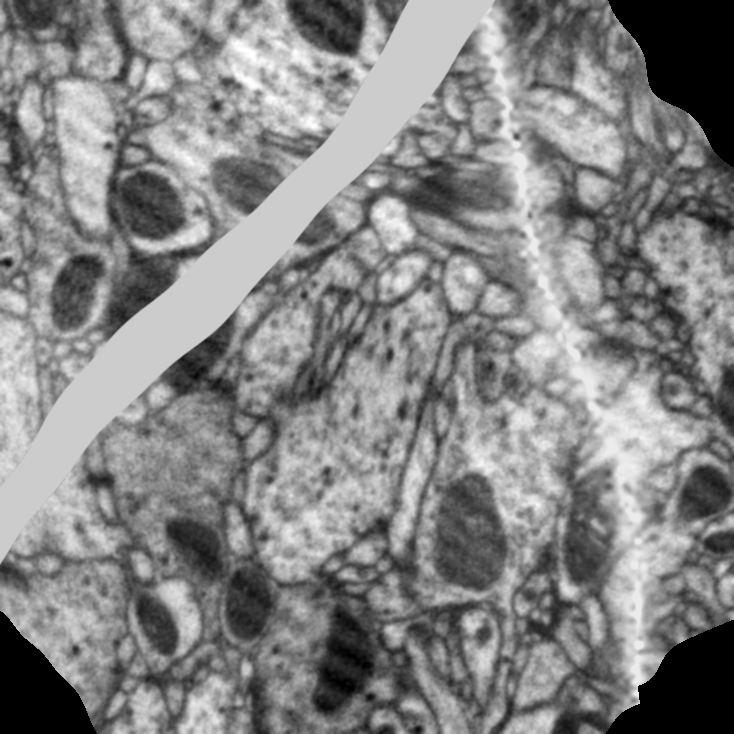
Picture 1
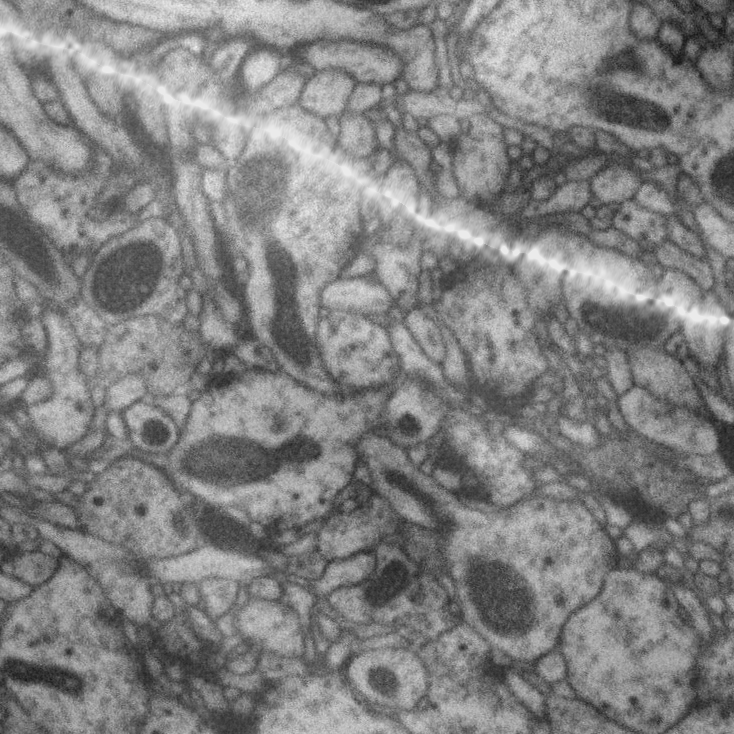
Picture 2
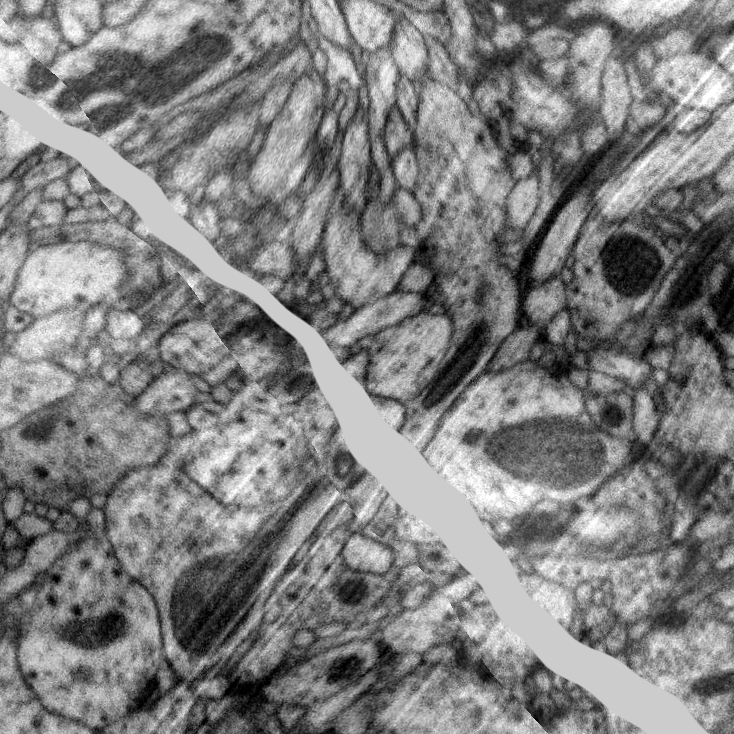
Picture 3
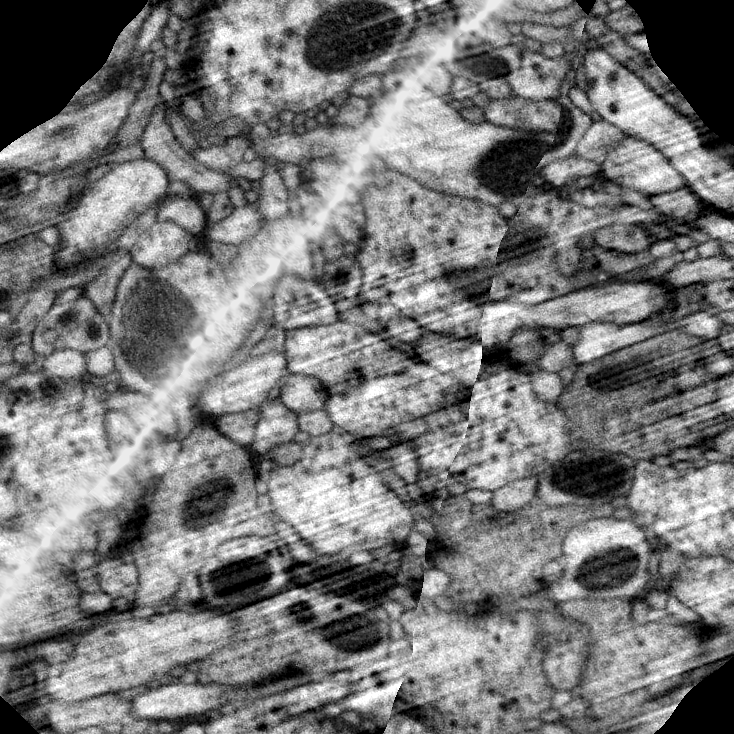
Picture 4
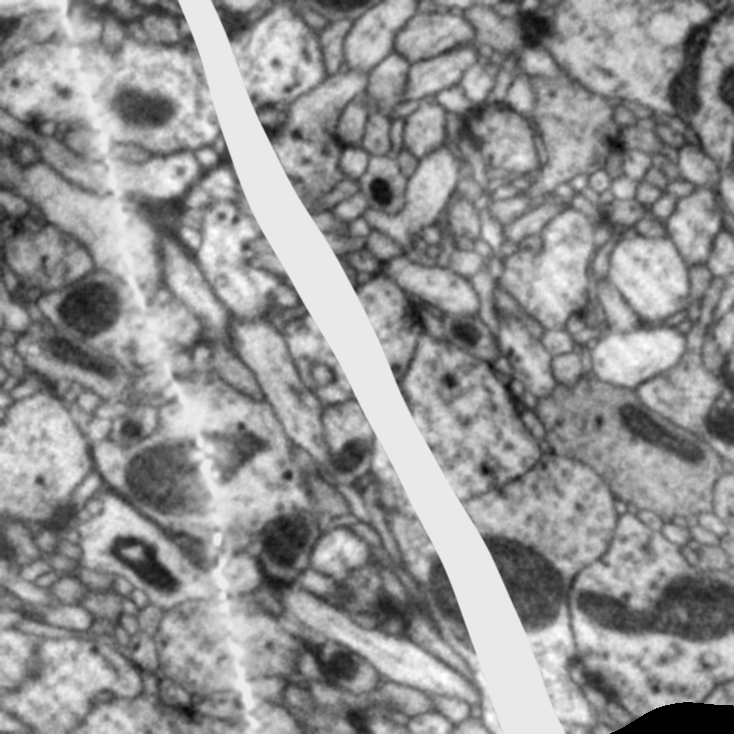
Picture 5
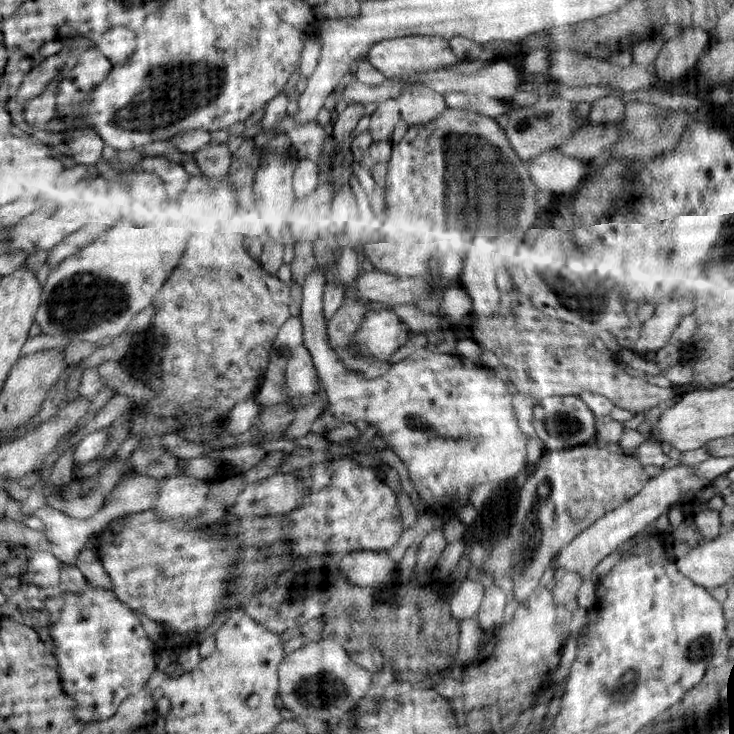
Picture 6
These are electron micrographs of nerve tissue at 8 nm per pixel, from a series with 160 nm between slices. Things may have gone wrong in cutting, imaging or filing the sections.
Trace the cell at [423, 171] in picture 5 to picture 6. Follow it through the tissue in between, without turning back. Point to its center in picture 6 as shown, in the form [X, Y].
[445, 416]

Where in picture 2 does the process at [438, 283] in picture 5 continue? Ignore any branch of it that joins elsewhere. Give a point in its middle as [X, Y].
[360, 296]

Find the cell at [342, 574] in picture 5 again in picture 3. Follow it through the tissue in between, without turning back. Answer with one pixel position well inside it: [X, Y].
[364, 555]

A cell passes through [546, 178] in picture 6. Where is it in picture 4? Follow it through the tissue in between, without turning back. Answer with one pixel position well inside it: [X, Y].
[63, 363]

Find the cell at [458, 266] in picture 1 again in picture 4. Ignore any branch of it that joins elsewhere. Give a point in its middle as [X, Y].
[302, 302]

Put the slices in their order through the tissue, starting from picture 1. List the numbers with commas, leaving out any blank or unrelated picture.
1, 4, 6, 2, 3, 5

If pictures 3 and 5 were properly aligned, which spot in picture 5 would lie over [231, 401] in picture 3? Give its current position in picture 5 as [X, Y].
[497, 380]

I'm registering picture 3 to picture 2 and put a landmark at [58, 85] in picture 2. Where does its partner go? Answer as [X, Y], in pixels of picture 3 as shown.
[694, 89]

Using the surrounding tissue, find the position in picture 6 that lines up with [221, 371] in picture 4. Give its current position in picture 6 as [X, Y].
[428, 253]

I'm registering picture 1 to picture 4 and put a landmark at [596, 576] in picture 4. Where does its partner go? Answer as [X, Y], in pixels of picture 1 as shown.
[145, 599]

